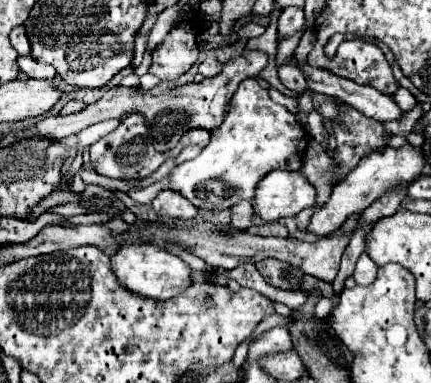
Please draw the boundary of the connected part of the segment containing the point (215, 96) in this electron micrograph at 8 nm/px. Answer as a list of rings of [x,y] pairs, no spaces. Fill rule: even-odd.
[[[242,49],[240,55],[232,57],[228,63],[224,63],[224,69],[220,75],[212,77],[212,79],[204,79],[202,83],[186,83],[182,87],[176,87],[176,89],[168,89],[168,91],[162,91],[160,95],[152,95],[144,89],[136,91],[136,89],[130,89],[130,87],[114,87],[110,89],[98,103],[94,105],[88,105],[86,109],[82,109],[80,113],[74,113],[74,115],[58,115],[58,117],[48,117],[48,119],[42,119],[38,121],[36,129],[32,133],[24,131],[24,137],[30,137],[30,135],[42,135],[46,139],[64,139],[68,135],[76,135],[80,133],[82,129],[86,129],[88,125],[94,125],[98,121],[104,121],[104,119],[120,119],[122,115],[130,115],[130,113],[138,113],[146,119],[146,125],[150,127],[150,137],[152,137],[152,143],[156,147],[156,151],[170,151],[178,145],[180,137],[190,131],[190,129],[206,129],[206,131],[212,131],[214,127],[218,127],[226,115],[226,107],[228,107],[228,101],[232,99],[234,91],[238,89],[238,85],[248,79],[248,77],[258,77],[258,73],[266,67],[268,63],[268,57],[264,51],[248,51],[248,49]]]

